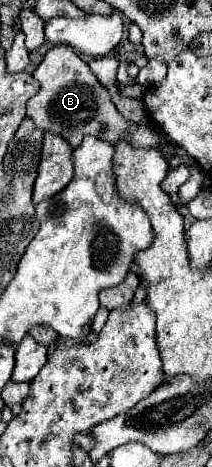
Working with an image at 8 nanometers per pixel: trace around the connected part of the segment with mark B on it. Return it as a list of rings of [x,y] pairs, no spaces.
[[[52,46],[40,62],[38,72],[34,72],[34,78],[40,82],[40,90],[28,100],[28,118],[34,120],[36,128],[60,134],[72,148],[78,148],[82,138],[88,134],[114,144],[124,132],[128,132],[128,138],[134,146],[158,146],[158,140],[150,128],[128,122],[116,110],[108,90],[98,82],[86,60],[78,56],[72,46]]]

